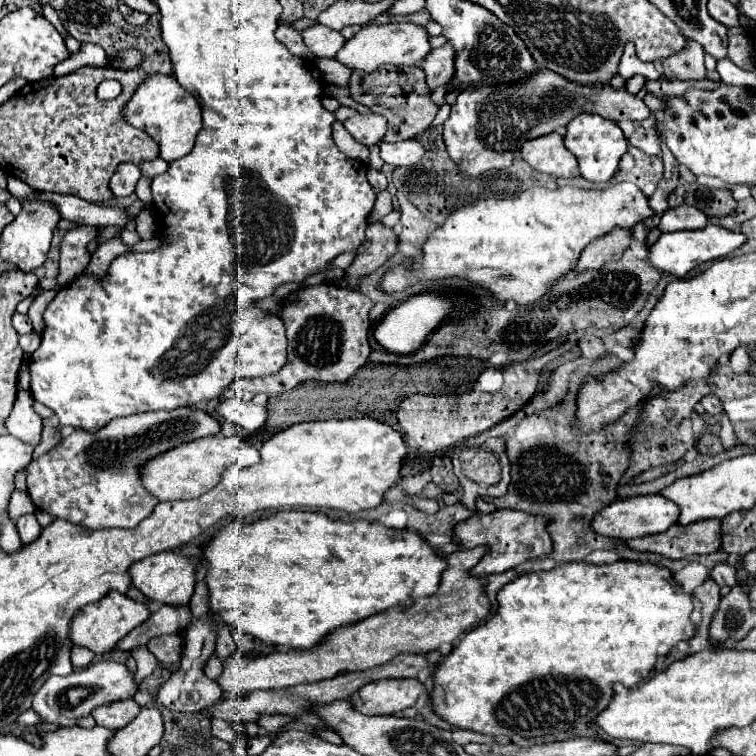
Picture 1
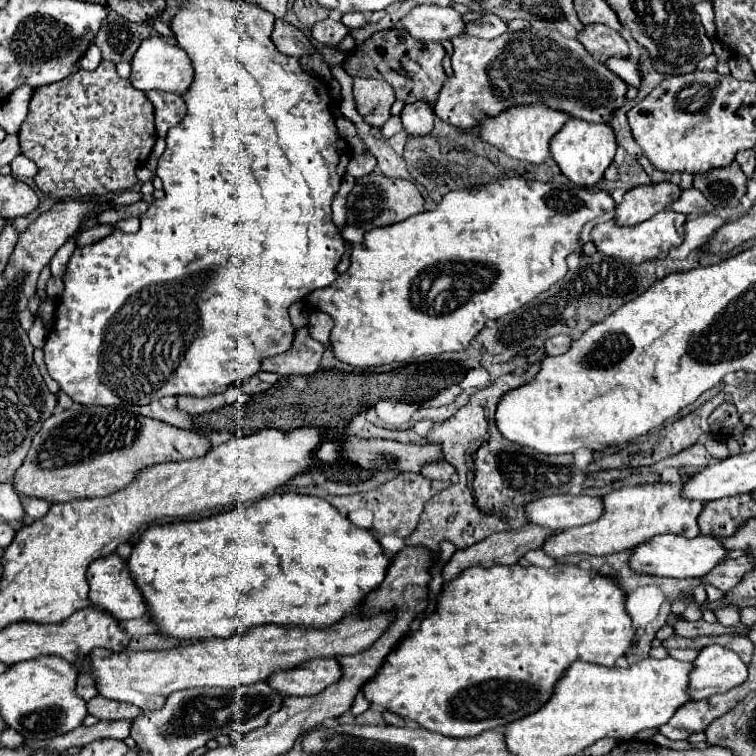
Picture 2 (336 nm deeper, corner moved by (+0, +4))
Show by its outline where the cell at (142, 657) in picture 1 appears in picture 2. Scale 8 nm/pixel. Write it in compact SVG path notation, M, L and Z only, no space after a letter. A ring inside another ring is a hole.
M95 696L87 702L89 714L97 716L99 720L131 720L141 710L129 702L119 702L119 700L109 700L105 696Z

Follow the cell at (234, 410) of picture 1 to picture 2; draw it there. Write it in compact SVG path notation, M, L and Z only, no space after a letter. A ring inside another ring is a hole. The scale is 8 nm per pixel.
M211 394L205 398L197 398L197 396L177 396L177 408L187 412L187 414L203 414L203 412L211 412L217 410L221 406L225 406L229 400L225 400L225 394Z

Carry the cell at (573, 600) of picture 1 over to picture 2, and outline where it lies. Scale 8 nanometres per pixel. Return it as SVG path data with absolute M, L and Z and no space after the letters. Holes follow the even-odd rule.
M519 564L493 566L493 568L481 568L481 566L467 568L465 572L461 572L461 576L443 584L441 594L437 596L435 612L427 614L421 620L421 626L417 632L401 638L401 642L385 658L379 672L369 682L365 682L361 686L361 692L369 704L381 706L383 710L389 710L401 718L413 720L425 730L439 732L439 734L453 736L453 738L477 736L477 732L501 728L501 726L509 724L509 720L519 720L521 716L527 716L529 712L535 712L537 708L541 708L541 704L545 704L545 700L551 696L551 690L553 690L553 684L557 682L557 676L561 676L561 672L565 672L565 668L571 662L581 660L581 662L591 662L591 664L601 664L601 666L613 666L625 654L633 636L635 636L635 628L631 626L631 618L625 612L623 590L611 578L607 578L595 570L583 570L579 566L569 566L569 564L555 564L553 568L537 568L537 566L523 568Z

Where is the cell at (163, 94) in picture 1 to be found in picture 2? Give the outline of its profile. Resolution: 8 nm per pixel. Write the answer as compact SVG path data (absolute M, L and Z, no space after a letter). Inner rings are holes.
M151 36L141 42L139 50L135 52L135 56L131 60L131 68L133 68L131 82L143 92L161 90L161 92L183 94L183 92L187 92L187 88L193 80L193 66L191 66L189 56L179 46L167 44L167 40L161 36Z

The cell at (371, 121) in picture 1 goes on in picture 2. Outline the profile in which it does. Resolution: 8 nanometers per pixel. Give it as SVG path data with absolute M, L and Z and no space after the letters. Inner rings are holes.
M355 78L353 96L359 114L367 124L383 126L391 116L391 104L395 102L395 92L385 80L375 78Z

